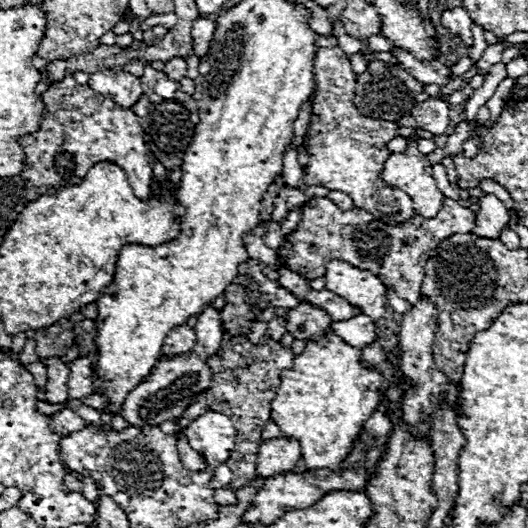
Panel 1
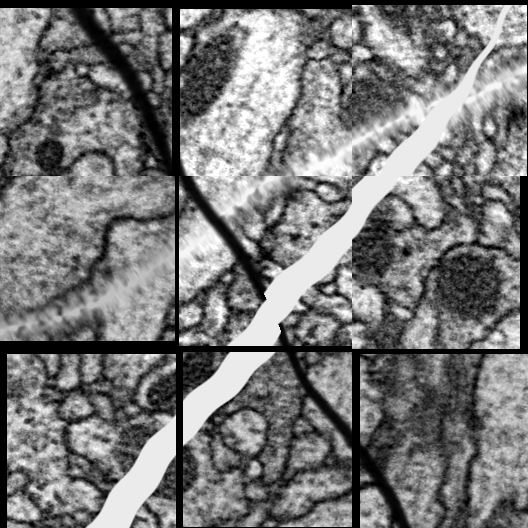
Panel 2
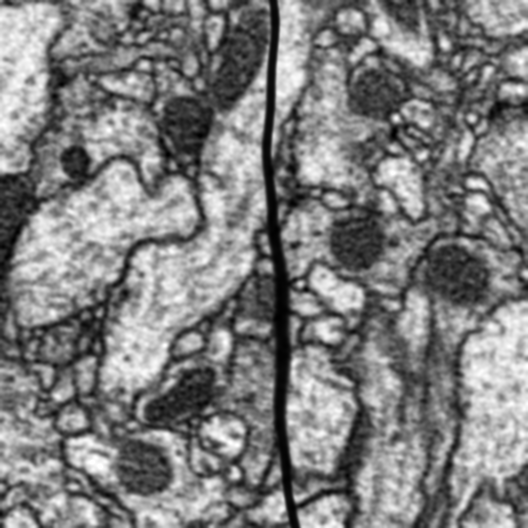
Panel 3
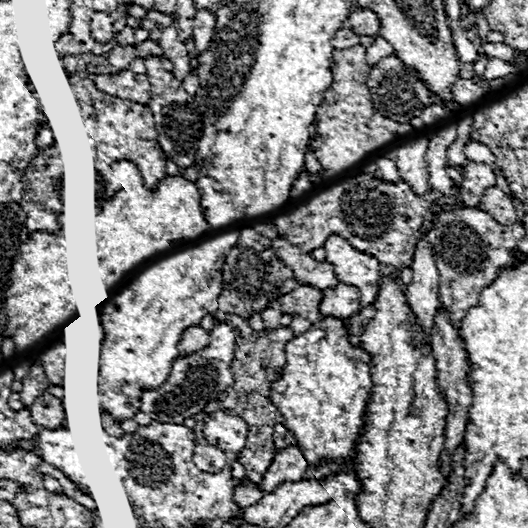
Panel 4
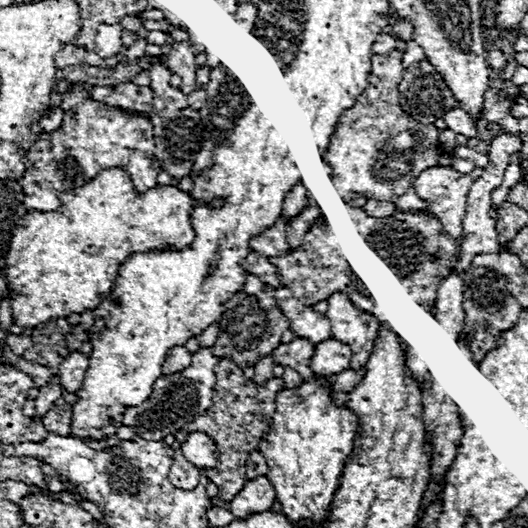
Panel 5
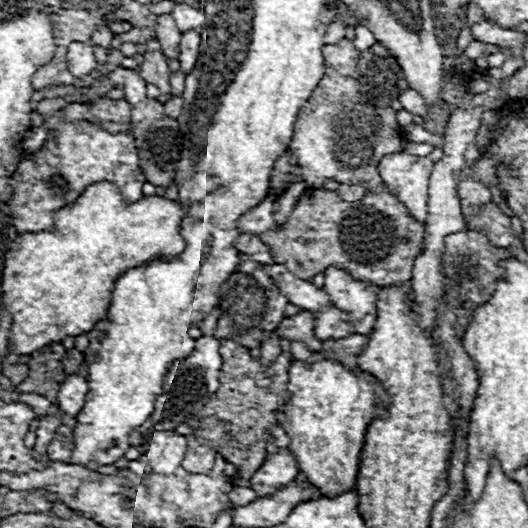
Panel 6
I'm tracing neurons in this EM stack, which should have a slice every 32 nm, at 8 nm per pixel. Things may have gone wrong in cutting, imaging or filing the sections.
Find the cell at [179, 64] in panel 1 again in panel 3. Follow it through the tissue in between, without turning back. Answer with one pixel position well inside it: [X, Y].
[190, 67]

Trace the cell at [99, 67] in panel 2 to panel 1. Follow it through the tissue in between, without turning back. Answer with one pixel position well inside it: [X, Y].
[126, 89]

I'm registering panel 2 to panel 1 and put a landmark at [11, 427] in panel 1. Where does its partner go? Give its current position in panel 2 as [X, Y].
[19, 414]

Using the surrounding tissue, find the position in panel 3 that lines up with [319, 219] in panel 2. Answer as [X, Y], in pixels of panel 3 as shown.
[322, 226]

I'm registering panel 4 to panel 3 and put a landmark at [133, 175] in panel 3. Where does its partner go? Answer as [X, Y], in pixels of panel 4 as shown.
[135, 179]

